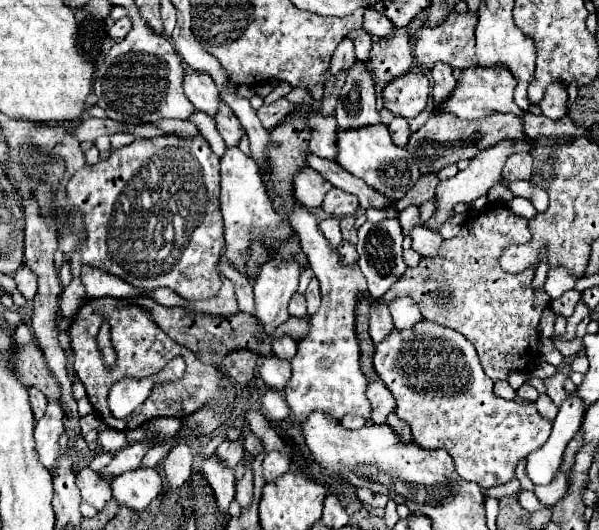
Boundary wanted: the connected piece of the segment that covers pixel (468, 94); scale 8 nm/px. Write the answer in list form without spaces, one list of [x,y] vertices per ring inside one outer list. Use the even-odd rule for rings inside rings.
[[[476,65],[474,69],[464,69],[456,87],[452,89],[452,93],[448,95],[448,99],[444,103],[440,103],[436,109],[436,113],[452,113],[460,119],[478,119],[478,117],[486,117],[492,113],[512,113],[512,115],[522,115],[524,111],[518,109],[518,105],[514,103],[514,75],[510,73],[510,69],[506,69],[506,65],[492,65],[490,69]]]

